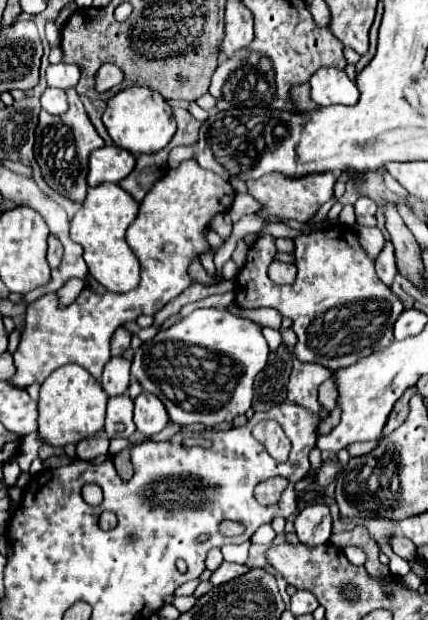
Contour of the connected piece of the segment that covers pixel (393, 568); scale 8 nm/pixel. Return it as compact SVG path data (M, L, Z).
M381 543L381 545L379 545L379 549L381 549L381 553L385 553L385 551L387 551L385 555L389 555L389 569L395 577L401 577L411 571L408 561L393 553L392 549L389 549L389 545L387 545L387 543L385 543L385 545Z

